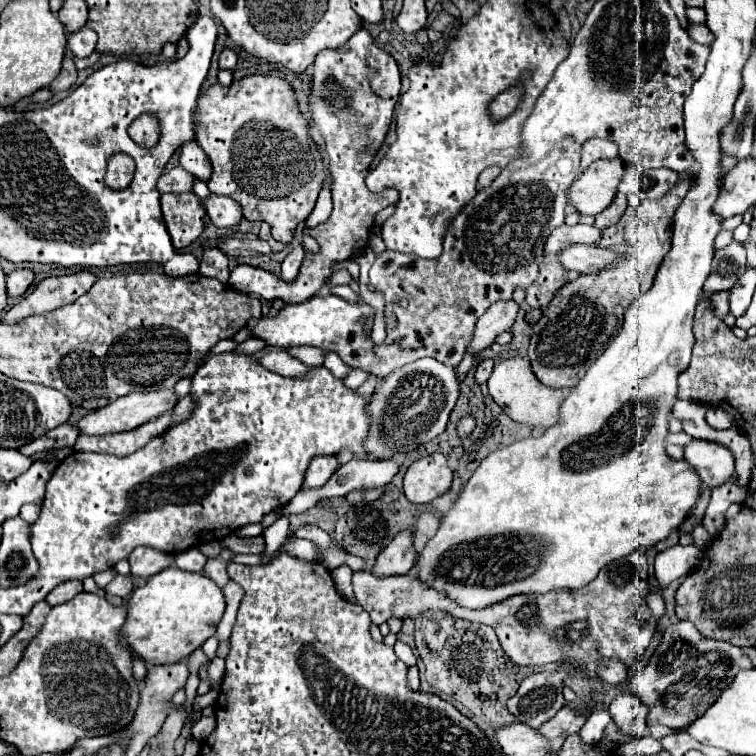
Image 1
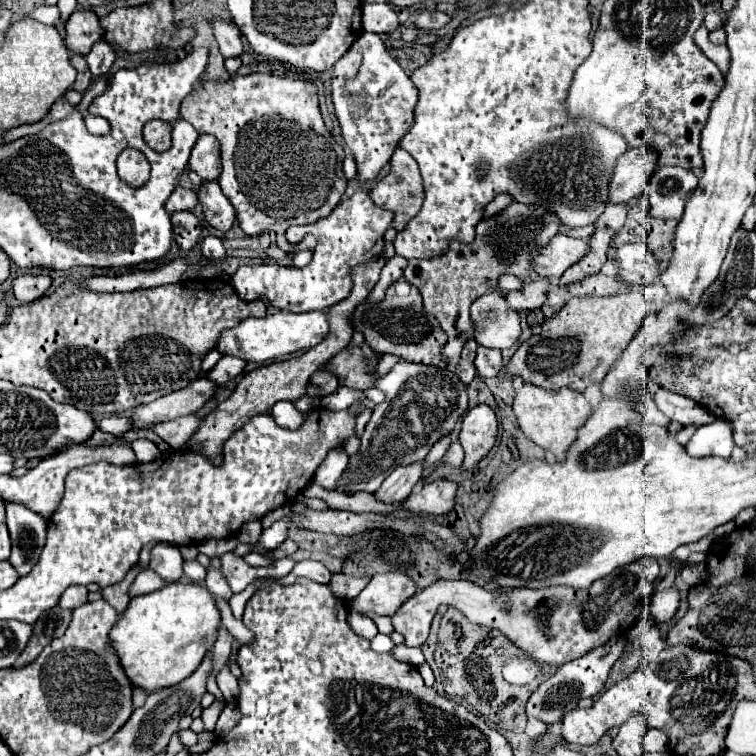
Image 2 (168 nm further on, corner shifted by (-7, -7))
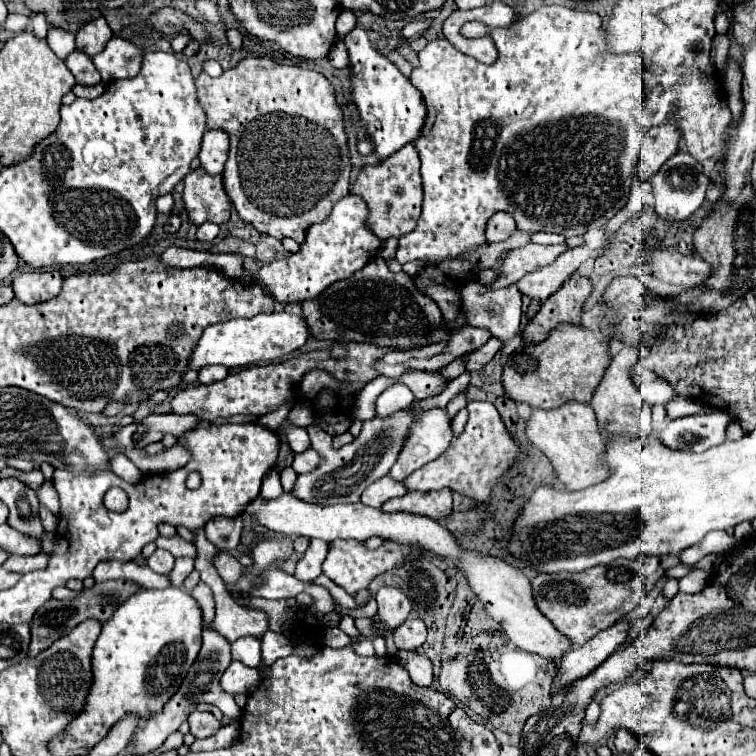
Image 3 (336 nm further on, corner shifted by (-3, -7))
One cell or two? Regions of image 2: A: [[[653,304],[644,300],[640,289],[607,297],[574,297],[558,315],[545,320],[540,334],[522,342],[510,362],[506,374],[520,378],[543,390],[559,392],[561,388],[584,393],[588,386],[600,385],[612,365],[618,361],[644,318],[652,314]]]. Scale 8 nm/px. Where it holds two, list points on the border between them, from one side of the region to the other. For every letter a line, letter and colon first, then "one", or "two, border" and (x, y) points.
A: one

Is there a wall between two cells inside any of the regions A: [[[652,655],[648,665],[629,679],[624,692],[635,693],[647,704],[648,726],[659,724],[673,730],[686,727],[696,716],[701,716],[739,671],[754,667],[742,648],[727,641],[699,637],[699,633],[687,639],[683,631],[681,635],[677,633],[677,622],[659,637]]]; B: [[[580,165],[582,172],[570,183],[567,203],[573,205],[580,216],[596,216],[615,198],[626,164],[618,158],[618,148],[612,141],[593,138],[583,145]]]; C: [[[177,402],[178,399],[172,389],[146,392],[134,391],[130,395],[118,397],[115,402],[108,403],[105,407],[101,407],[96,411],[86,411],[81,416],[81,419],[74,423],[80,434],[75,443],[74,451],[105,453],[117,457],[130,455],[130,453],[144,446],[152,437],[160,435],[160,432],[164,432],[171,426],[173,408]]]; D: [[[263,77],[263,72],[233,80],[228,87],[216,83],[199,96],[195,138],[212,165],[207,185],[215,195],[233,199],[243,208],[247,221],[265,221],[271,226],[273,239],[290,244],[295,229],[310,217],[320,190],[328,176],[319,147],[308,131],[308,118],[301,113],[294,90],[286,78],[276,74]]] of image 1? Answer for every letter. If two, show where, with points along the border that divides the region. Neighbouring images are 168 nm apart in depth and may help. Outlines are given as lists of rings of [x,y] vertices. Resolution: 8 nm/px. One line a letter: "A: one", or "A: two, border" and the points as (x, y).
A: one
B: two, border (617, 158), (600, 158), (582, 170)
C: two, border (172, 409), (169, 407), (152, 419), (142, 422), (129, 430), (98, 435), (80, 434)
D: one

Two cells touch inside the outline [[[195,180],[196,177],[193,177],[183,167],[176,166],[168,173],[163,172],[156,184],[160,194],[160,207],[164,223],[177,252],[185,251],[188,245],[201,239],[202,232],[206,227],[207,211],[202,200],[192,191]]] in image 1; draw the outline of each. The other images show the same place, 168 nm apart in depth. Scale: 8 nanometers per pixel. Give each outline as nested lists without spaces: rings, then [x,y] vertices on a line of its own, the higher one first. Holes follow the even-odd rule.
[[[176,166],[171,171],[163,172],[159,177],[158,183],[156,184],[159,194],[168,192],[189,192],[193,190],[194,181],[196,177],[193,177],[191,173],[183,167]]]
[[[192,190],[160,194],[160,207],[177,252],[185,251],[188,245],[201,239],[208,216],[202,200]]]

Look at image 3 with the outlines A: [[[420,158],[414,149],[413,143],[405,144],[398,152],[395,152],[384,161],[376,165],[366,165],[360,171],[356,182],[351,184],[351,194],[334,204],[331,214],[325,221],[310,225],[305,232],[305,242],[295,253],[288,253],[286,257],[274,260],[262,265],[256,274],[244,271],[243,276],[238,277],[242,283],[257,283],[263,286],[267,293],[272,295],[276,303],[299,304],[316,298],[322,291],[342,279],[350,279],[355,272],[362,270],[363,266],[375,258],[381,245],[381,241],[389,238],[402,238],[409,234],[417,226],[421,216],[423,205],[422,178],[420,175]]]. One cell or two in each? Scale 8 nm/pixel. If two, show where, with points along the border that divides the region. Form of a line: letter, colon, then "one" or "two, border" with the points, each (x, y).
A: two, border (351, 195), (358, 196), (366, 204), (368, 210), (366, 223), (381, 240)

